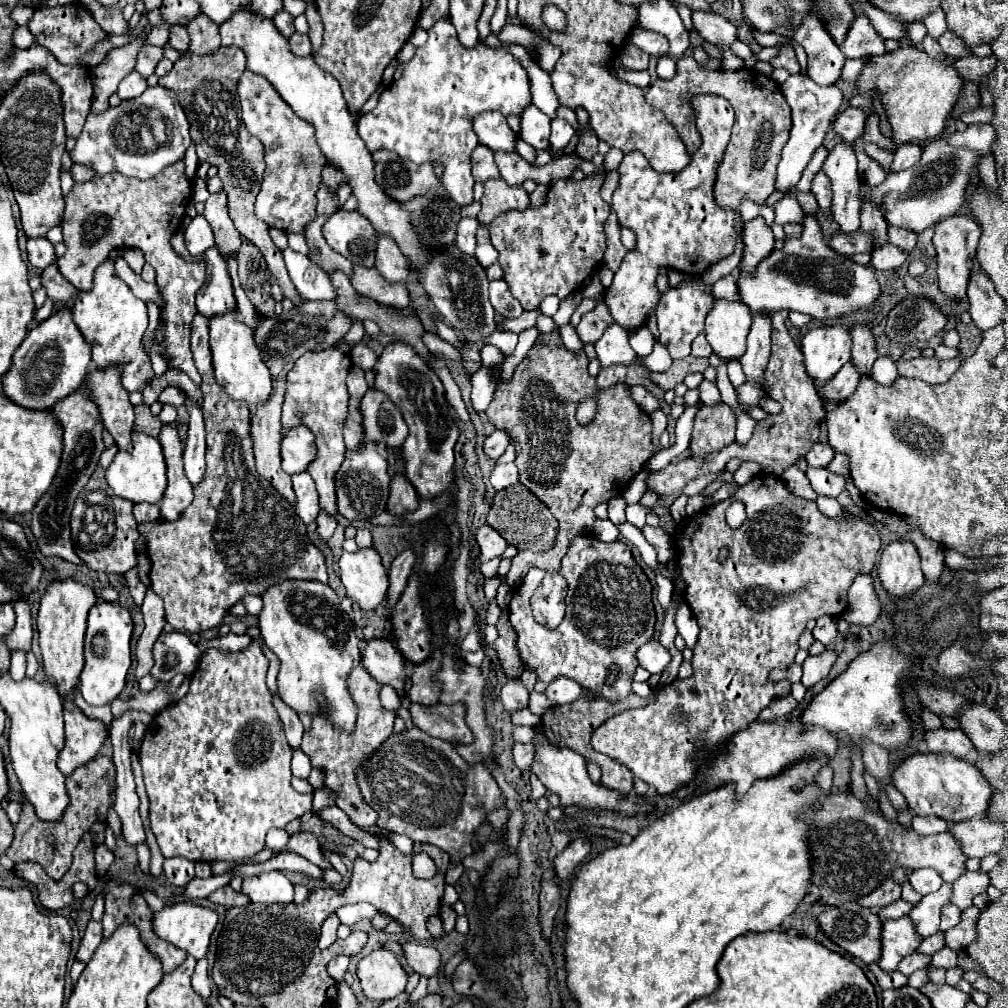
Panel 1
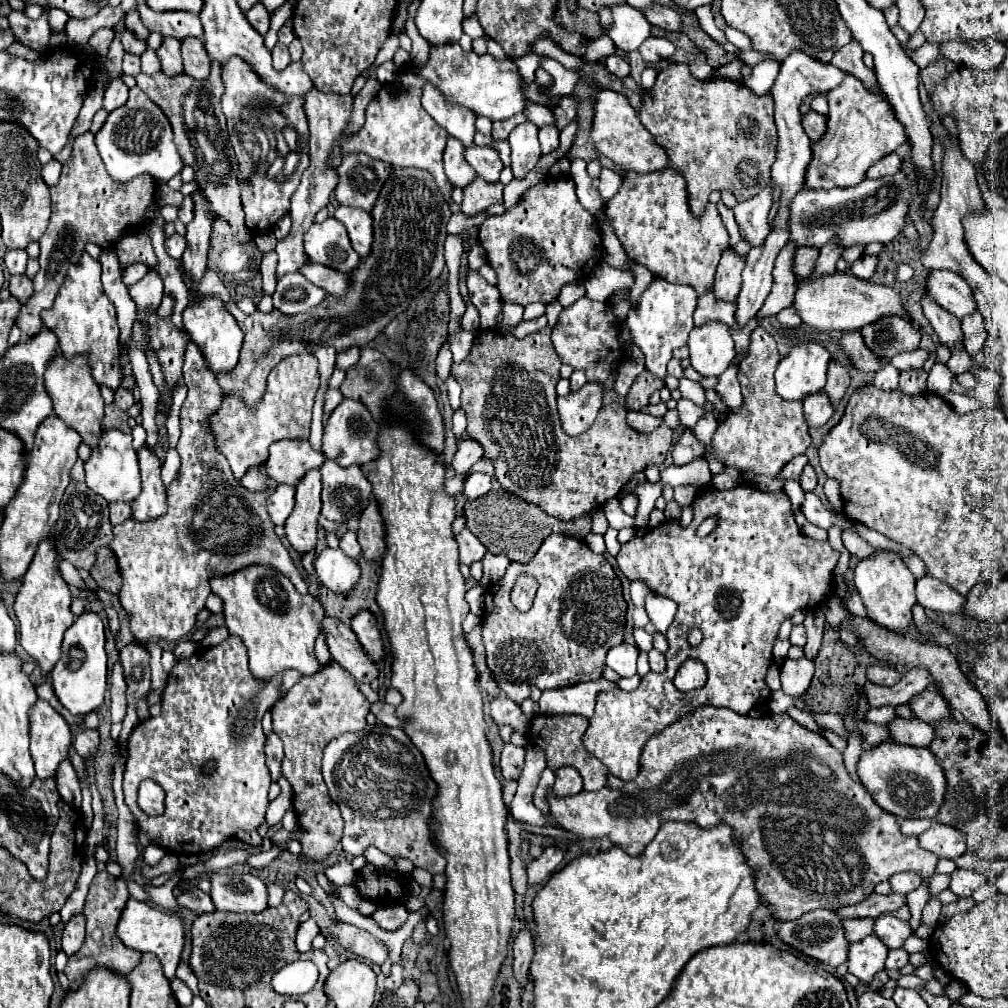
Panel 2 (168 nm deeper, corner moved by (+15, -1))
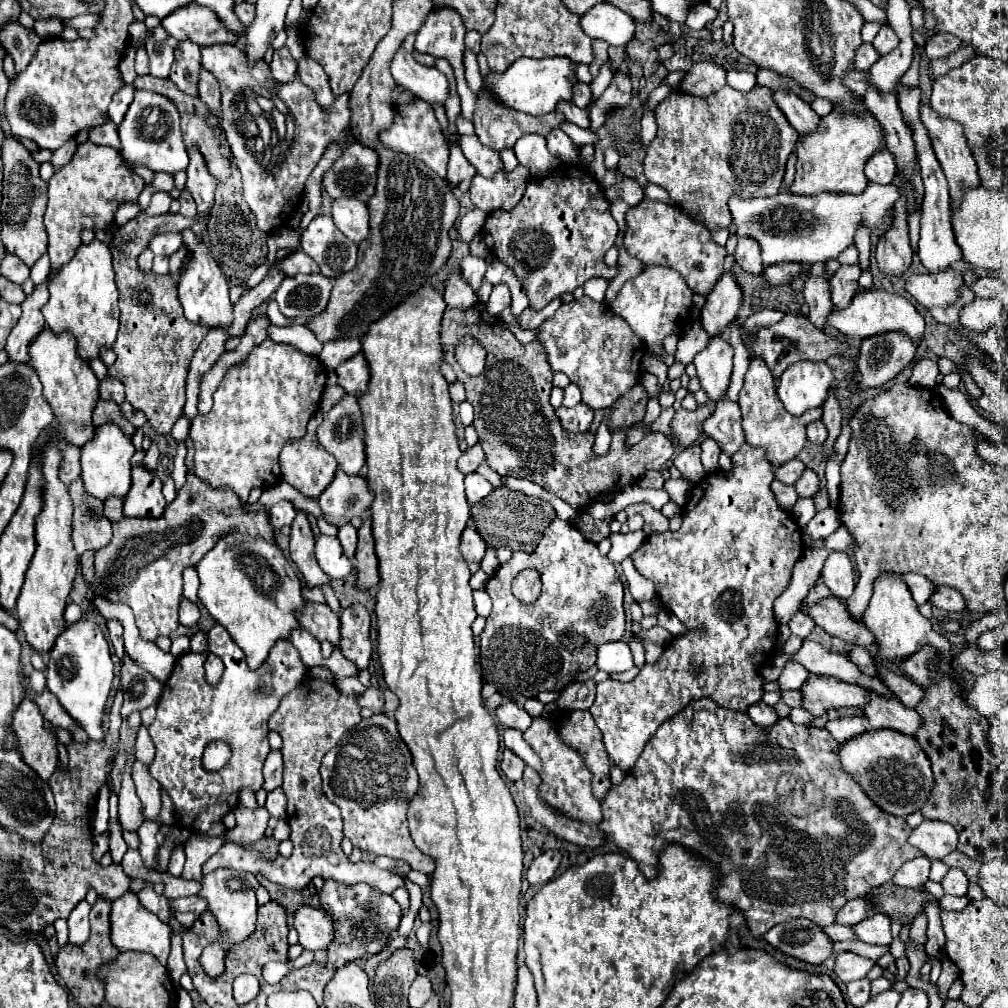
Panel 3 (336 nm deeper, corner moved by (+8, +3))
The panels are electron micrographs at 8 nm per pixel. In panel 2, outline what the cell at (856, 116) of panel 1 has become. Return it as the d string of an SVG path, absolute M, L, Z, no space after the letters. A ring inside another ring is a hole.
M813 110L803 116L801 124L803 124L803 130L805 130L805 134L809 136L811 142L817 142L827 130L827 118L817 114L817 112L813 112Z

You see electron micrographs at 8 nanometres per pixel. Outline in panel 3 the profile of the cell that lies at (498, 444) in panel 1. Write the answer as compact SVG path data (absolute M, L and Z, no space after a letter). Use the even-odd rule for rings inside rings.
M474 444L474 446L470 446L470 448L460 456L460 460L458 460L458 470L460 470L462 474L476 472L476 468L478 468L484 460L486 460L486 454L484 454L482 446L480 446L480 444Z

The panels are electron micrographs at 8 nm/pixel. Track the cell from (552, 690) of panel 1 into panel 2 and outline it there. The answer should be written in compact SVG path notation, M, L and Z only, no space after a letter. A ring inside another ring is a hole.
M579 682L559 690L541 692L541 714L579 714L589 718L593 714L595 696L601 690L615 690L615 682Z

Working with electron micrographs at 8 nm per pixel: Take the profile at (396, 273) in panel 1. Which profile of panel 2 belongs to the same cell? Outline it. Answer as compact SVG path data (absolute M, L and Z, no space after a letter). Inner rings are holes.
M339 206L335 210L335 218L345 226L349 232L349 240L353 250L365 258L371 252L373 242L373 218L365 210L357 210L353 206Z

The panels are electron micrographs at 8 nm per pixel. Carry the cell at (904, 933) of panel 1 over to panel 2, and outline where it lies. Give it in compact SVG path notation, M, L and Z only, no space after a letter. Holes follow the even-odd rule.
M867 936L857 944L849 946L849 958L847 968L851 974L855 974L863 982L871 982L873 976L885 968L887 958L887 946L879 942L879 938Z

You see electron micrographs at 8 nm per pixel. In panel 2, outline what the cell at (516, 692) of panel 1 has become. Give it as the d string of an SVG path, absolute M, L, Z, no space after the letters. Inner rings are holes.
M505 696L491 700L491 716L493 716L493 720L499 726L501 724L507 724L515 732L525 734L529 730L529 720L523 716L521 708L515 702L511 702L509 698L505 698Z

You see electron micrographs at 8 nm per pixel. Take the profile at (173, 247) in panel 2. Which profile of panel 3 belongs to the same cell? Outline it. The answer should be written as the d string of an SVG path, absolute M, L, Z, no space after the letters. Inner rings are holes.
M158 234L150 242L150 250L156 256L172 256L182 246L182 234Z

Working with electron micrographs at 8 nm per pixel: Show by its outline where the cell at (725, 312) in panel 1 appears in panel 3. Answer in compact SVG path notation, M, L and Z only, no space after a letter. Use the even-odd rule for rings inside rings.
M718 334L712 336L708 346L694 358L702 390L708 392L710 400L720 400L720 396L724 396L732 376L732 356L734 348Z

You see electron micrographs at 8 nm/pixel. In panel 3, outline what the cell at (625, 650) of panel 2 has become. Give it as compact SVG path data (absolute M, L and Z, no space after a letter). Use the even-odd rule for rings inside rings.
M622 640L600 646L596 666L600 670L608 672L608 674L616 674L616 672L630 670L634 666L634 658L632 658L630 646L626 642L622 642Z

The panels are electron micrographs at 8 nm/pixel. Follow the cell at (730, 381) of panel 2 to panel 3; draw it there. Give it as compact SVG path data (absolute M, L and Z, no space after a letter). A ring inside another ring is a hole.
M760 310L760 312L752 314L752 316L744 322L746 334L756 334L760 328L774 326L774 324L778 324L782 318L784 318L784 314L782 314L780 310Z

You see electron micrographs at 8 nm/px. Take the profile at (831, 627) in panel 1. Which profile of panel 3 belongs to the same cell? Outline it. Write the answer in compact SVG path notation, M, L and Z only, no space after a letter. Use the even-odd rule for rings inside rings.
M798 612L792 620L790 620L790 630L792 630L792 634L796 634L796 636L800 636L802 640L806 640L810 634L812 634L812 630L814 630L814 620L810 618L810 616L806 616L806 614L802 614L802 612Z

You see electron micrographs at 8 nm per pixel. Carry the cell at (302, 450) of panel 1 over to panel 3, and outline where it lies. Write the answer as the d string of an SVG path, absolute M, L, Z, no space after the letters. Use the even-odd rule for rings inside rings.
M320 410L310 418L308 422L308 430L300 440L290 440L286 442L286 446L280 452L280 470L282 470L282 480L286 480L288 484L292 484L296 490L300 490L304 496L308 498L318 498L324 488L328 486L328 482L334 478L334 472L338 468L338 462L332 458L332 454L328 454L324 450L324 446L318 442L316 438L316 430L322 422L322 414Z

